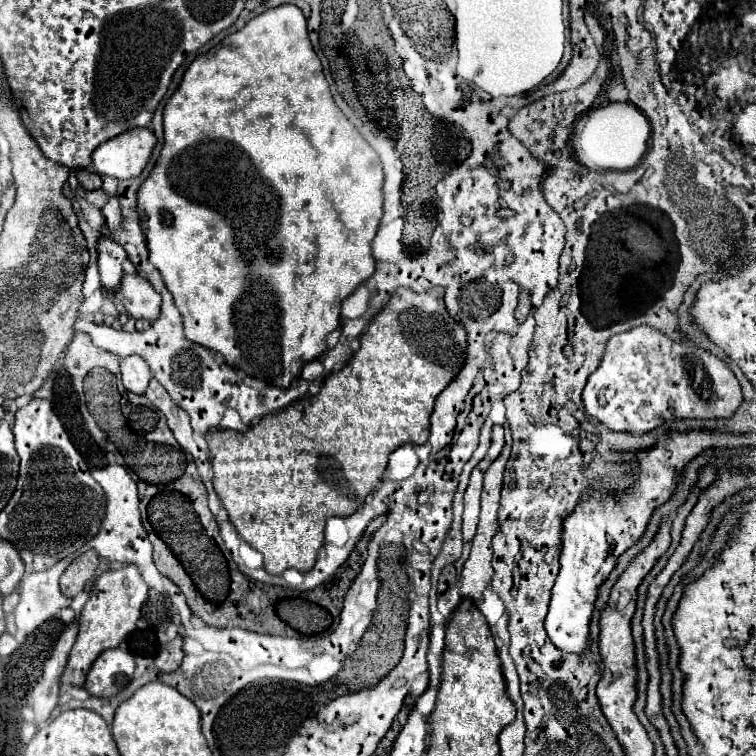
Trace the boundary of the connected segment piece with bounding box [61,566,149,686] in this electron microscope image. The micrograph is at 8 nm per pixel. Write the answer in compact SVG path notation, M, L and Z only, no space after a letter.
M123 566L119 570L103 572L95 580L95 588L99 592L91 592L91 598L83 606L83 612L79 616L79 626L81 626L79 636L69 652L69 660L61 676L61 684L83 686L85 676L91 664L95 662L95 658L107 648L117 648L131 632L135 632L137 620L141 618L141 606L147 600L147 590L149 590L135 566Z

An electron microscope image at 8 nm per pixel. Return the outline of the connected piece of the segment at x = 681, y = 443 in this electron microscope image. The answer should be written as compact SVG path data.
M677 432L669 434L667 438L659 438L659 444L647 452L639 454L639 468L637 468L637 482L633 484L633 490L625 498L613 498L605 496L603 492L589 492L587 498L583 498L577 504L577 510L565 520L563 524L563 552L561 552L561 570L557 576L557 582L553 586L551 594L551 604L549 604L549 614L545 620L545 630L551 638L551 642L565 654L583 654L589 648L589 624L593 616L593 606L599 594L601 584L607 580L607 576L613 572L617 566L617 558L629 550L647 530L649 518L653 510L673 498L673 490L677 488L677 474L703 450L723 450L723 448L733 448L733 444L739 444L739 436L735 434L723 434L723 432Z

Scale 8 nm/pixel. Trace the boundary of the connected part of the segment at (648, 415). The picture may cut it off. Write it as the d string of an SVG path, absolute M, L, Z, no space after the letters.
M639 326L629 332L615 334L607 342L607 352L599 368L589 376L581 398L587 416L599 420L613 432L633 432L633 434L647 434L651 430L657 430L671 418L683 418L683 420L731 418L739 408L739 404L743 402L739 380L719 358L693 344L673 342L663 332L649 326Z

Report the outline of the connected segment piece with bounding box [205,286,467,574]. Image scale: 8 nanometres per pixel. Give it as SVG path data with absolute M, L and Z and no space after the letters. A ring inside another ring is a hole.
M435 286L429 292L417 294L413 290L397 290L391 296L391 302L371 320L369 328L365 330L365 334L361 336L361 348L351 356L351 360L345 364L345 368L339 374L333 374L329 378L325 378L325 384L321 386L321 392L315 396L305 396L301 400L297 400L295 404L287 406L285 410L265 416L261 418L259 424L251 426L245 434L241 432L231 432L231 430L217 430L217 432L209 432L207 444L209 444L209 456L211 456L211 466L215 472L213 478L213 488L217 492L217 496L221 498L223 508L229 512L229 520L231 524L237 528L239 536L253 546L257 552L263 554L263 562L265 562L265 570L269 574L283 574L287 568L297 568L299 572L307 572L315 566L317 562L317 550L325 544L325 520L331 516L349 516L353 514L363 500L373 492L375 484L381 480L387 462L389 462L389 454L393 450L397 450L403 444L425 444L429 438L429 416L433 412L435 400L437 396L443 392L443 388L447 388L447 384L451 384L451 380L455 380L457 372L463 368L467 358L467 332L463 328L463 324L459 324L457 320L453 320L443 304L443 288ZM347 492L357 494L355 500L349 500L349 496L343 496Z

